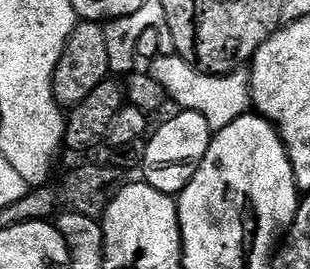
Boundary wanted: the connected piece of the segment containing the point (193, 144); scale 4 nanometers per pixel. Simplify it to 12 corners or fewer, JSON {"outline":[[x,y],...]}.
{"outline":[[182,110],[150,133],[142,179],[167,196],[197,174],[213,135]]}

